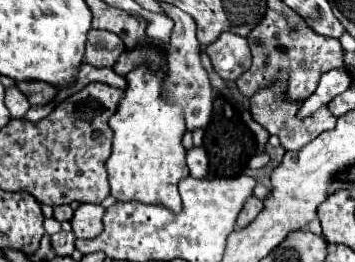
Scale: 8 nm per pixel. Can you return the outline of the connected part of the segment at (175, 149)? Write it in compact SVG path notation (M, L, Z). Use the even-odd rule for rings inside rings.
M163 55L163 65L157 71L151 71L147 65L139 65L137 69L129 71L127 77L121 77L121 75L115 75L115 71L111 69L95 69L83 63L75 87L61 91L55 97L55 103L49 103L47 107L31 107L27 115L23 115L23 119L35 123L47 117L59 101L67 99L71 93L83 89L83 85L89 85L93 81L123 89L127 79L125 95L119 101L115 115L109 119L109 127L113 129L113 153L107 159L111 195L115 195L119 201L139 199L143 203L167 203L171 211L179 211L181 207L181 197L177 191L179 179L187 177L189 171L191 171L191 177L205 177L209 173L209 159L205 149L193 147L187 153L187 163L185 163L185 147L181 145L181 139L185 133L183 111L177 103L169 103L163 97L165 67L167 67L167 59ZM187 165L189 165L189 171L187 171Z

